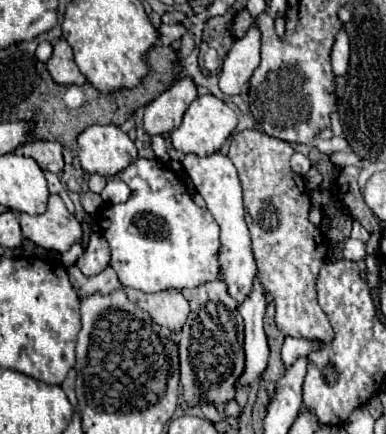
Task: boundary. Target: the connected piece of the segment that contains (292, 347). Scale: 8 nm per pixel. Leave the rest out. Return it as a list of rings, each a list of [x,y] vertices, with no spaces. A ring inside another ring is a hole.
[[[286,336],[284,344],[282,344],[282,362],[286,366],[292,366],[298,356],[308,356],[312,350],[322,350],[322,342],[320,340]]]

